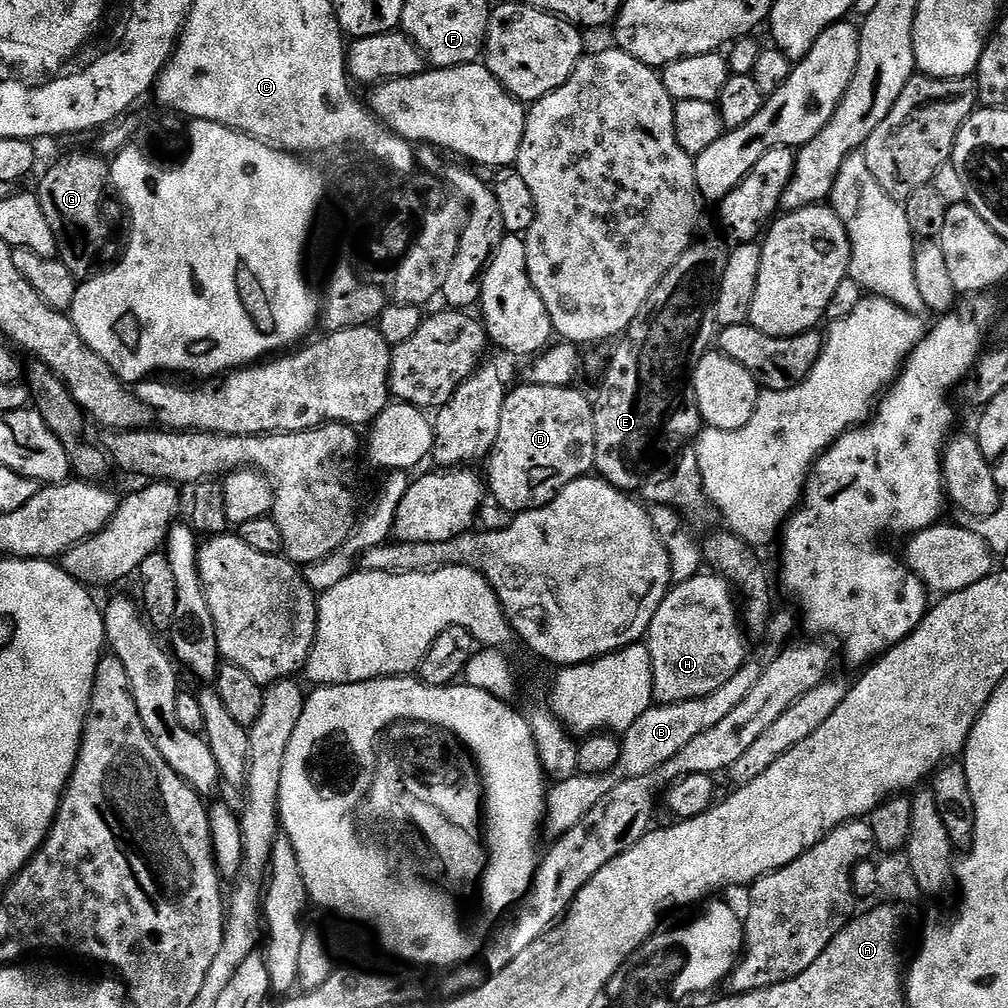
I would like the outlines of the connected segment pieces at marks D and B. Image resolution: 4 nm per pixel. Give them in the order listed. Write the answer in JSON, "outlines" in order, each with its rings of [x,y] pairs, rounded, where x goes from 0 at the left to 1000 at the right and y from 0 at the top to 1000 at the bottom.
{"outlines":[[[[517,379],[501,392],[494,438],[482,457],[482,484],[504,510],[542,502],[565,478],[588,467],[591,407],[588,398],[573,386]]],[[[771,606],[767,610],[766,616],[762,619],[762,626],[756,632],[754,644],[750,648],[743,650],[738,656],[738,660],[712,685],[708,685],[699,690],[693,690],[688,694],[678,694],[672,698],[651,698],[637,708],[635,712],[616,731],[616,748],[614,756],[606,766],[600,768],[576,768],[572,767],[565,773],[553,775],[545,785],[544,804],[541,811],[540,823],[548,833],[556,832],[562,826],[573,819],[577,813],[585,808],[595,797],[597,792],[609,784],[609,780],[615,778],[617,774],[625,771],[639,771],[647,767],[653,760],[659,759],[669,749],[673,748],[678,741],[685,737],[697,725],[707,720],[712,720],[716,712],[721,712],[725,706],[739,694],[740,688],[744,688],[744,684],[752,678],[752,673],[760,669],[760,661],[776,649],[778,642],[787,634],[786,626],[789,625],[792,615],[782,607]]]]}

